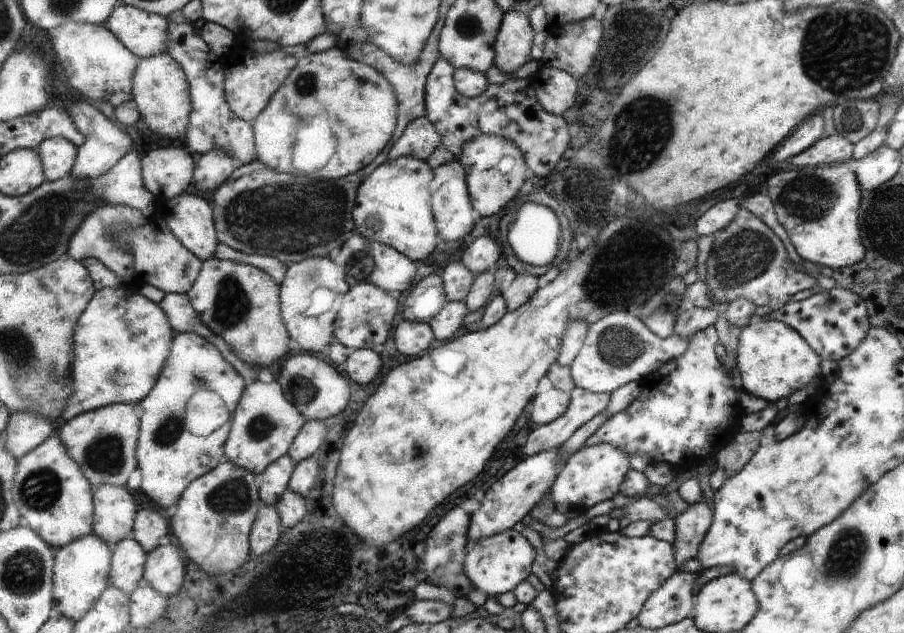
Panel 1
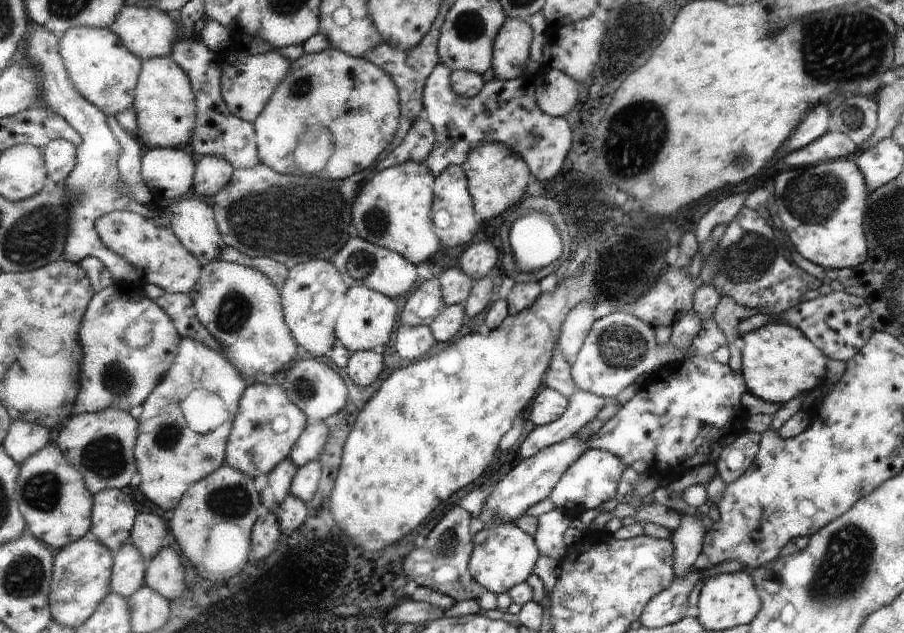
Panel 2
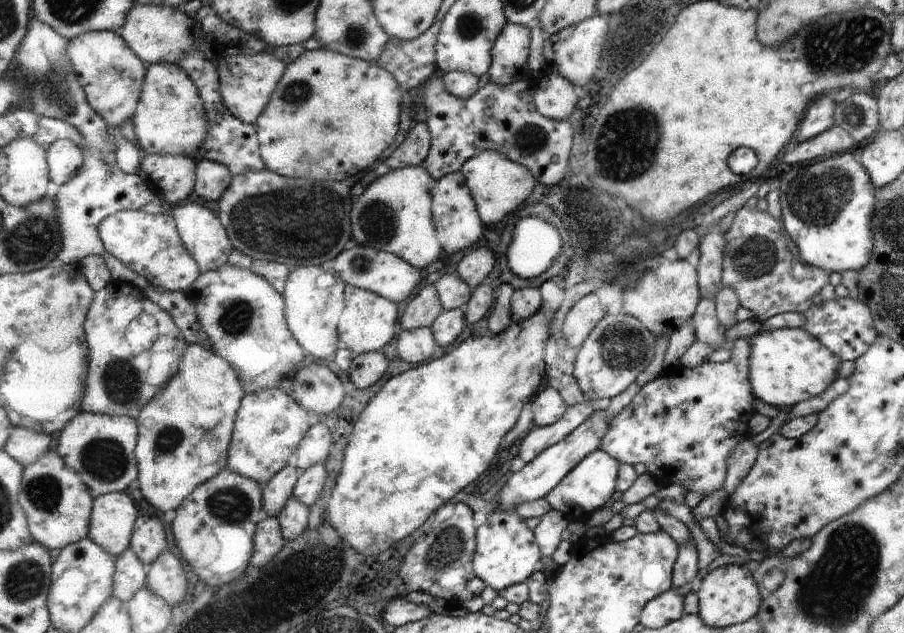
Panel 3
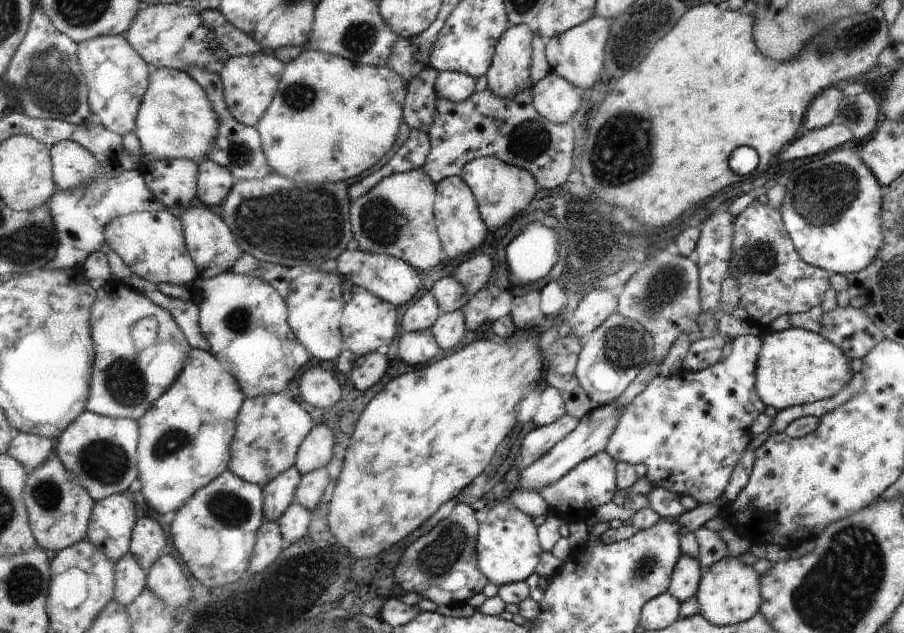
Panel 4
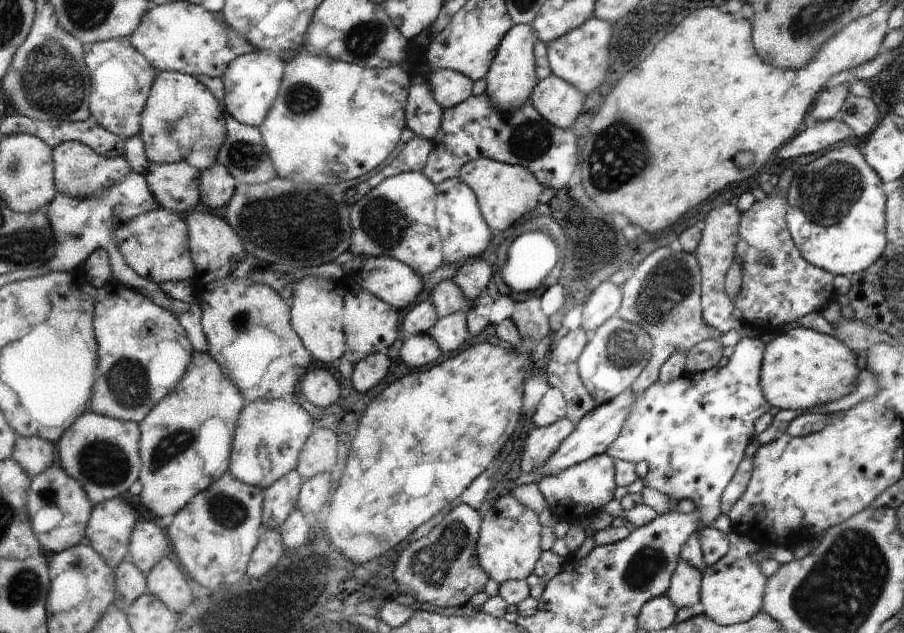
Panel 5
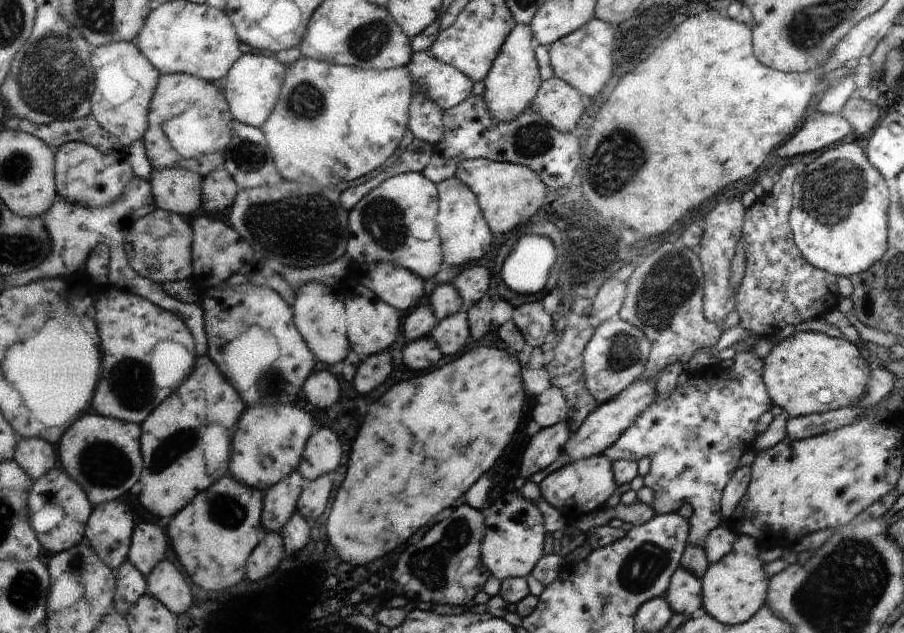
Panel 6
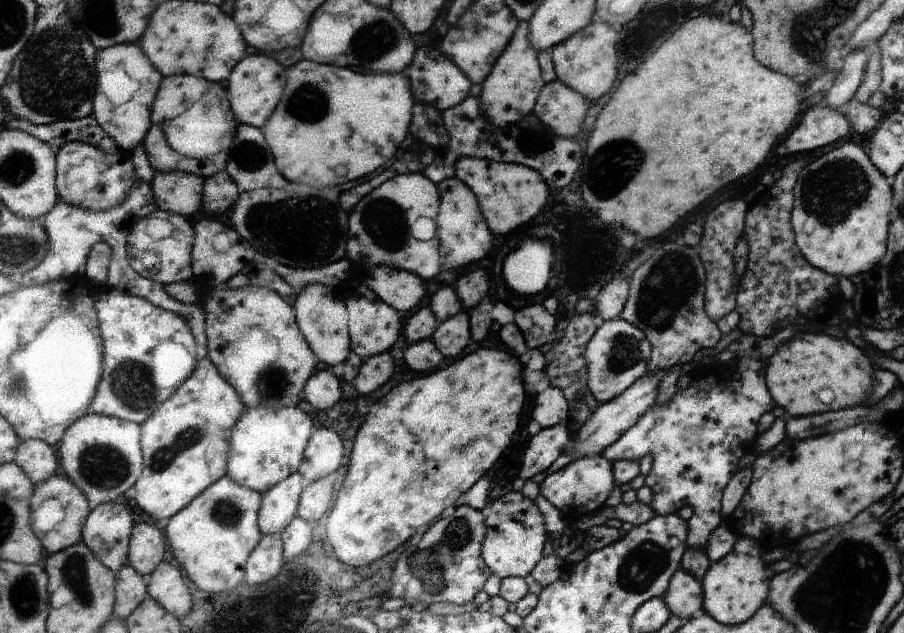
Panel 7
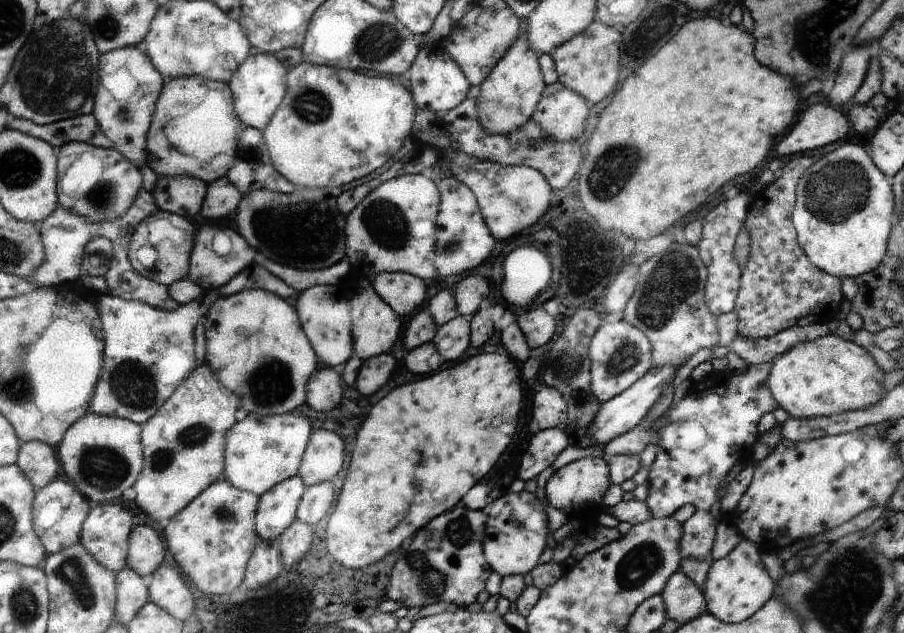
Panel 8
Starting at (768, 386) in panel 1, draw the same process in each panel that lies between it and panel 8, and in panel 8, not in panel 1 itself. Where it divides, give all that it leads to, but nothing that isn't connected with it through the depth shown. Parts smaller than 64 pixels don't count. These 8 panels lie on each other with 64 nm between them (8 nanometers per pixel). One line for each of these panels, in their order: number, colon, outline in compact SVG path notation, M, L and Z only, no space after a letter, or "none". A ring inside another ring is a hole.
2: M767 324L755 332L739 338L741 350L741 374L749 388L749 394L761 398L763 402L787 404L803 392L823 388L825 384L825 362L827 356L815 348L799 328L785 324Z
3: M775 328L773 332L759 330L747 340L751 342L749 380L753 394L757 400L775 406L777 410L813 398L837 380L839 360L817 338L801 328Z
4: M791 326L777 328L773 334L761 338L761 354L757 358L757 394L765 406L773 406L777 412L789 406L809 404L815 400L837 394L851 378L847 356L825 340L821 334L797 330Z
5: M791 326L789 330L779 330L775 338L765 344L761 392L771 406L799 414L853 392L857 374L859 368L855 366L855 354L839 342L839 338Z
6: M797 328L789 338L777 342L763 358L763 364L763 384L771 396L771 404L783 408L791 418L849 408L863 394L867 374L871 372L867 368L869 362L861 360L851 342L805 328Z
7: M805 330L789 342L781 344L777 352L765 360L765 382L777 408L783 408L791 418L817 416L825 412L837 412L855 408L871 386L871 362L863 356L863 350L855 348L847 338L833 338L825 332Z
8: M827 334L813 342L797 344L789 352L777 356L771 362L767 384L773 400L789 414L789 418L827 418L833 414L873 408L883 400L883 396L879 396L879 392L883 392L881 378L883 370L877 374L871 354L857 344Z

